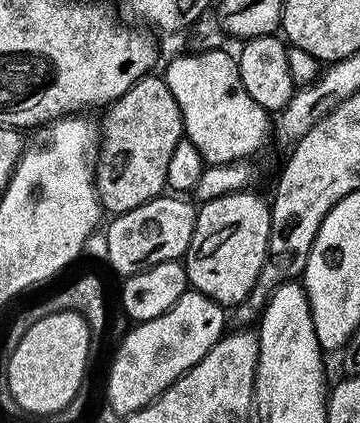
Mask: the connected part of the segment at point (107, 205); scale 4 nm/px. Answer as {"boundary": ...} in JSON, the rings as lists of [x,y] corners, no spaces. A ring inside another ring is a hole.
{"boundary":[[[147,73],[134,83],[119,99],[105,108],[106,116],[100,119],[100,138],[96,162],[93,164],[94,185],[97,187],[98,200],[101,206],[110,213],[121,213],[136,209],[150,199],[157,199],[167,190],[168,160],[172,158],[172,149],[184,138],[180,105],[172,97],[165,78]]]}

